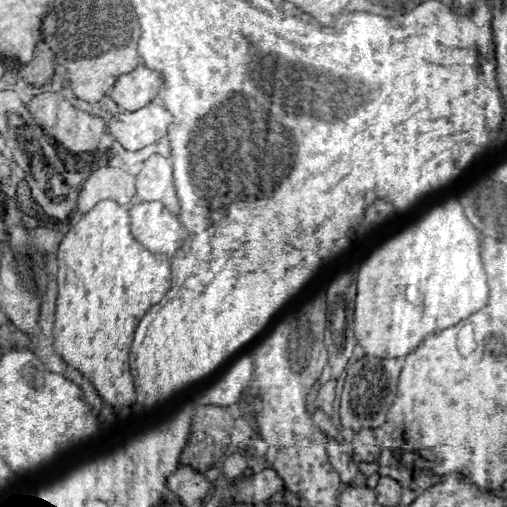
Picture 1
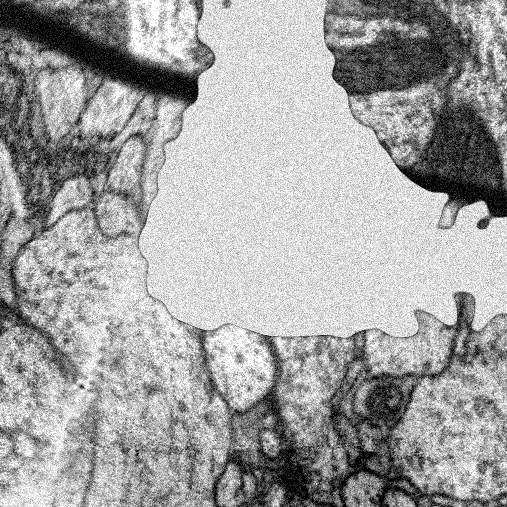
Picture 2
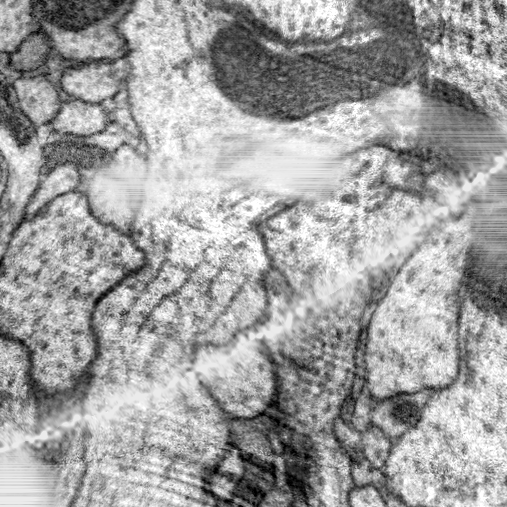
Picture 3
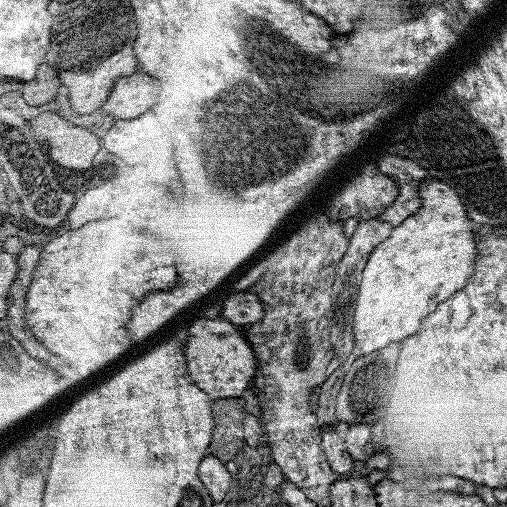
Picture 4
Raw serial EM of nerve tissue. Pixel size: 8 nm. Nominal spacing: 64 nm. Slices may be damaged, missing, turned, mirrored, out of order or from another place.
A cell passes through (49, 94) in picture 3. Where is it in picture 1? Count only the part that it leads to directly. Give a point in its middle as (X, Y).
(79, 132)

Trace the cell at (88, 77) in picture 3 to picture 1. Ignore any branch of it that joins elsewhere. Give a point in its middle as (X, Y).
(135, 91)

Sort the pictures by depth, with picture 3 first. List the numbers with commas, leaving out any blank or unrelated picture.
3, 2, 4, 1

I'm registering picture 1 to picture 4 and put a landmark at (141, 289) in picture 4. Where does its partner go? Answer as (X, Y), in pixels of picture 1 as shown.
(141, 305)

